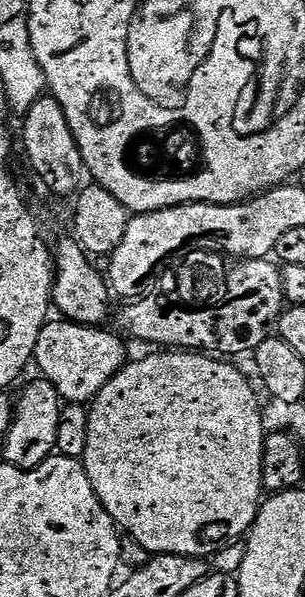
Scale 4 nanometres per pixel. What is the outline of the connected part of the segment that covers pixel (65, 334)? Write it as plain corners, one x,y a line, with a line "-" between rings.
48,321
43,324
35,346
34,366
39,366
38,374
49,380
53,389
57,389
64,404
90,404
128,362
127,347
114,330
103,331
107,329
102,326
87,327
83,323
70,321
58,322

